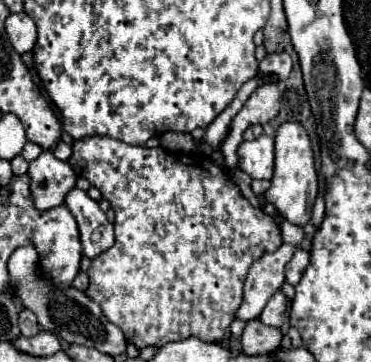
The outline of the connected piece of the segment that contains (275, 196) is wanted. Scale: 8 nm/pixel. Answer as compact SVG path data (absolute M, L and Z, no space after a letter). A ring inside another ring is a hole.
M285 122L281 124L275 136L275 174L271 178L269 190L265 192L265 198L269 204L277 208L277 212L287 222L295 226L305 226L311 218L317 192L319 192L319 180L309 136L303 126L297 126L297 122ZM307 198L309 198L309 212L307 212Z

